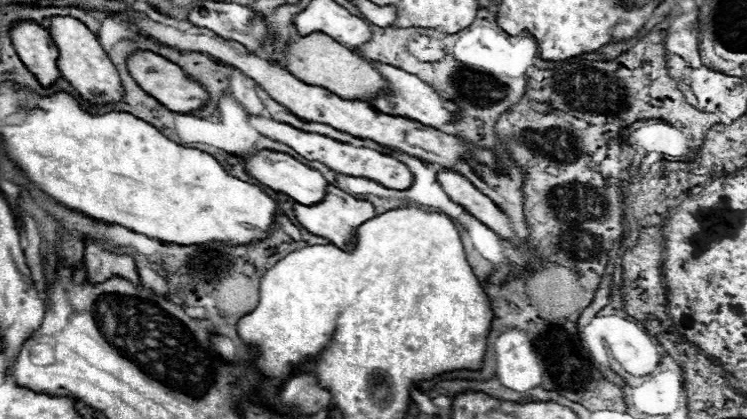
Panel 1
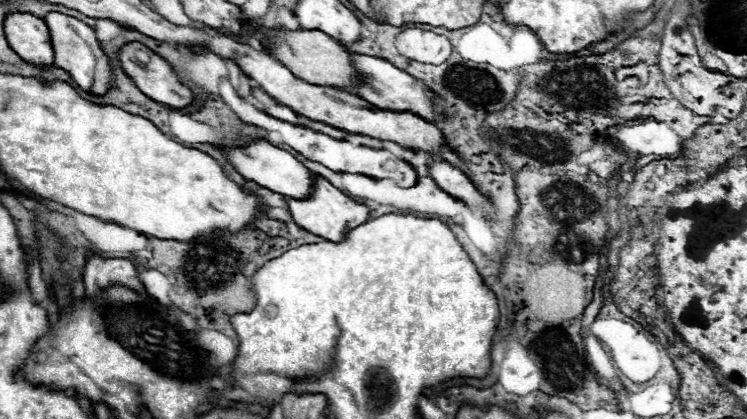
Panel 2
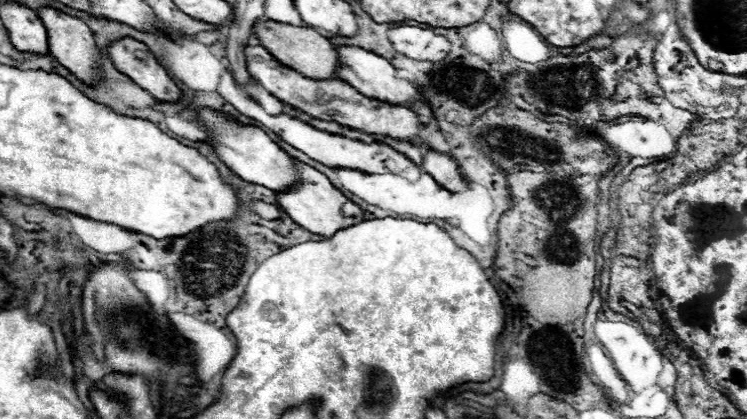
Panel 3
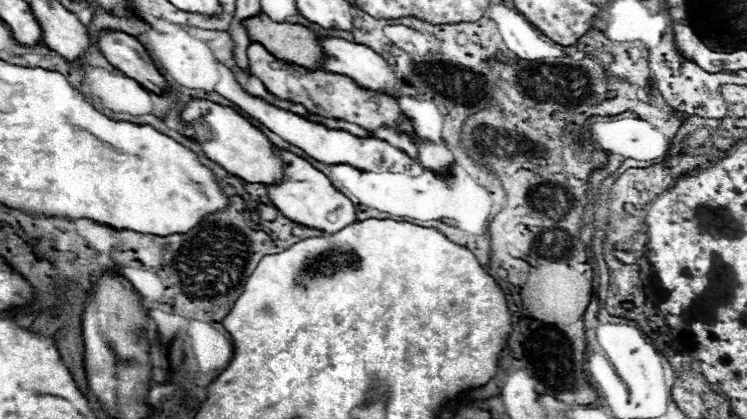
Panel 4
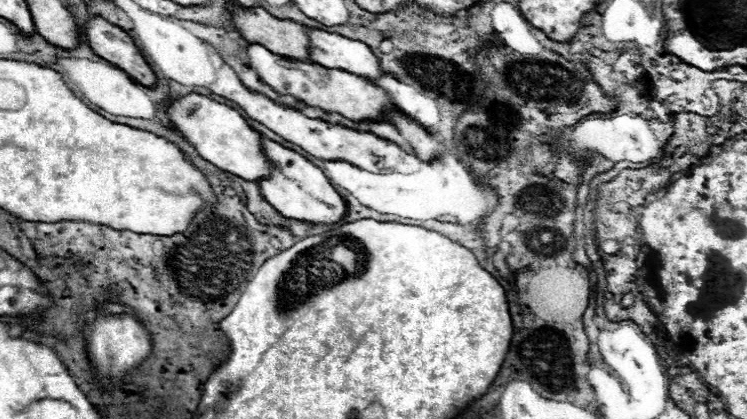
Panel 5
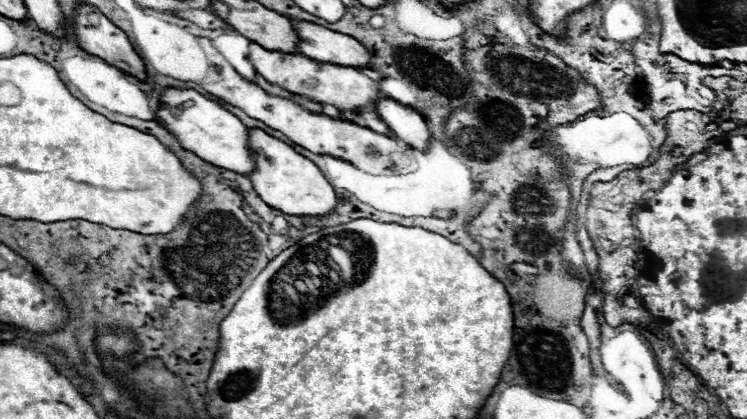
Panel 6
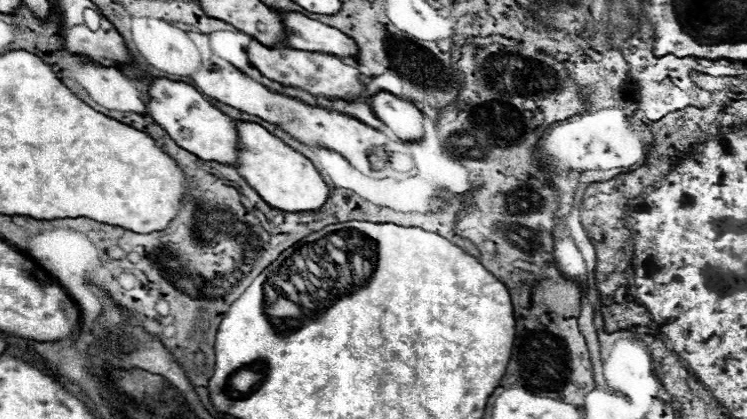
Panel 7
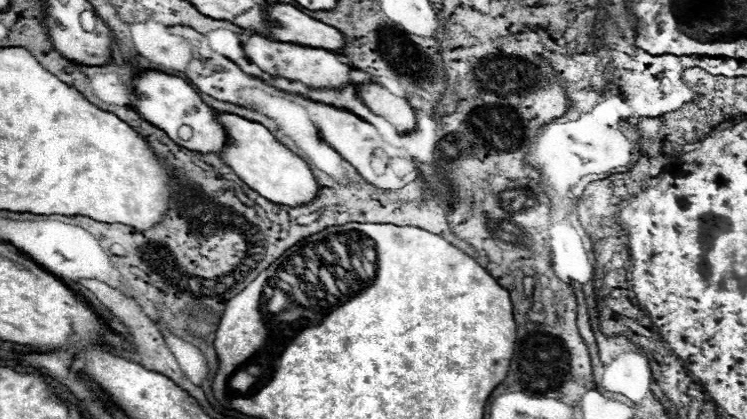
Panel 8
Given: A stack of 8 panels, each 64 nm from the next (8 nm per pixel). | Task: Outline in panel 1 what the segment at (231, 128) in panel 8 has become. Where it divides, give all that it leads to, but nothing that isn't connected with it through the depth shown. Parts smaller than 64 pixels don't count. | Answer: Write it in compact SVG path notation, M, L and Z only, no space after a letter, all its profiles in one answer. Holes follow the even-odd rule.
M328 186L328 194L322 202L312 204L312 206L304 206L304 204L296 204L296 218L298 222L312 234L322 236L326 240L330 240L334 246L350 252L354 248L354 236L360 224L372 220L376 216L376 210L370 202L366 200L358 200L334 186Z

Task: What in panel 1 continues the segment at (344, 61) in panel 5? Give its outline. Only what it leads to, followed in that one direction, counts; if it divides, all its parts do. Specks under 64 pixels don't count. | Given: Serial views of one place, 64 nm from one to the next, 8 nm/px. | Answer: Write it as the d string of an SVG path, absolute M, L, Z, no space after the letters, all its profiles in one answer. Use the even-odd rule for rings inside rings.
M374 62L374 66L378 66L380 74L390 82L392 86L392 94L390 96L382 96L378 100L372 100L372 106L384 114L390 114L390 116L402 116L402 118L410 118L410 120L416 120L424 126L430 126L430 128L436 128L440 130L444 124L452 122L454 120L454 112L450 112L448 108L444 108L444 100L440 98L440 94L428 86L426 82L422 82L418 76L414 74L408 74L404 70L398 70L394 66L386 66L386 64L380 64L380 62Z

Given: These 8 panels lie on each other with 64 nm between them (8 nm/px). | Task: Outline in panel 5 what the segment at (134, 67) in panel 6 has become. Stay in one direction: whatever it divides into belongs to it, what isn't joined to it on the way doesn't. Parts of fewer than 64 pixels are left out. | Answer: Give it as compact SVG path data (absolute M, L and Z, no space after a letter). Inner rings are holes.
M92 18L86 22L84 34L90 48L100 58L108 60L120 70L126 70L126 74L130 74L130 78L134 78L138 84L146 88L154 88L156 74L152 72L144 56L136 48L134 40L124 30L108 24L102 18Z

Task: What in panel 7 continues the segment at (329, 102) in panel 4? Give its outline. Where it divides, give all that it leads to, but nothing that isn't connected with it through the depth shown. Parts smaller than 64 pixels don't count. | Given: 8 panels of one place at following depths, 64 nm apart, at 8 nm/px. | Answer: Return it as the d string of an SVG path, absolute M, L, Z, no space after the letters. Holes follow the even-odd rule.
M252 40L248 44L248 60L256 70L260 70L262 76L280 82L284 86L300 88L314 96L324 96L328 100L356 100L366 92L366 84L358 78L360 72L354 66L344 64L340 58L326 56L326 54L310 54L304 50L274 46L266 48L258 40Z

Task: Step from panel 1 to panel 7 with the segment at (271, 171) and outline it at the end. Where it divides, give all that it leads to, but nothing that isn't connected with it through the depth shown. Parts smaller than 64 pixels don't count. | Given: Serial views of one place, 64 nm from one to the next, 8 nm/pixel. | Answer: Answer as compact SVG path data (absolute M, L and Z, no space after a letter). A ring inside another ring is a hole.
M158 78L152 82L148 94L150 94L148 116L154 122L158 122L158 126L162 126L180 148L196 154L202 160L214 160L224 166L238 164L240 146L238 146L236 120L232 120L228 114L210 104L194 86Z

